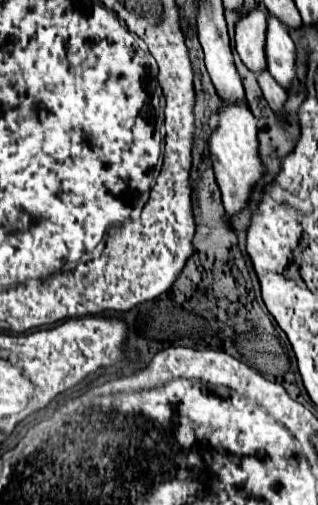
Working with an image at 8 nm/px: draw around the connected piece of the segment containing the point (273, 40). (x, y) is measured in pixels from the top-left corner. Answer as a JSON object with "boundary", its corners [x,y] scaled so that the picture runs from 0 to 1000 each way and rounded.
{"boundary":[[[843,32],[836,119],[843,143],[893,178],[906,178],[931,150],[931,95],[893,48],[881,40],[862,40],[855,32]]]}

